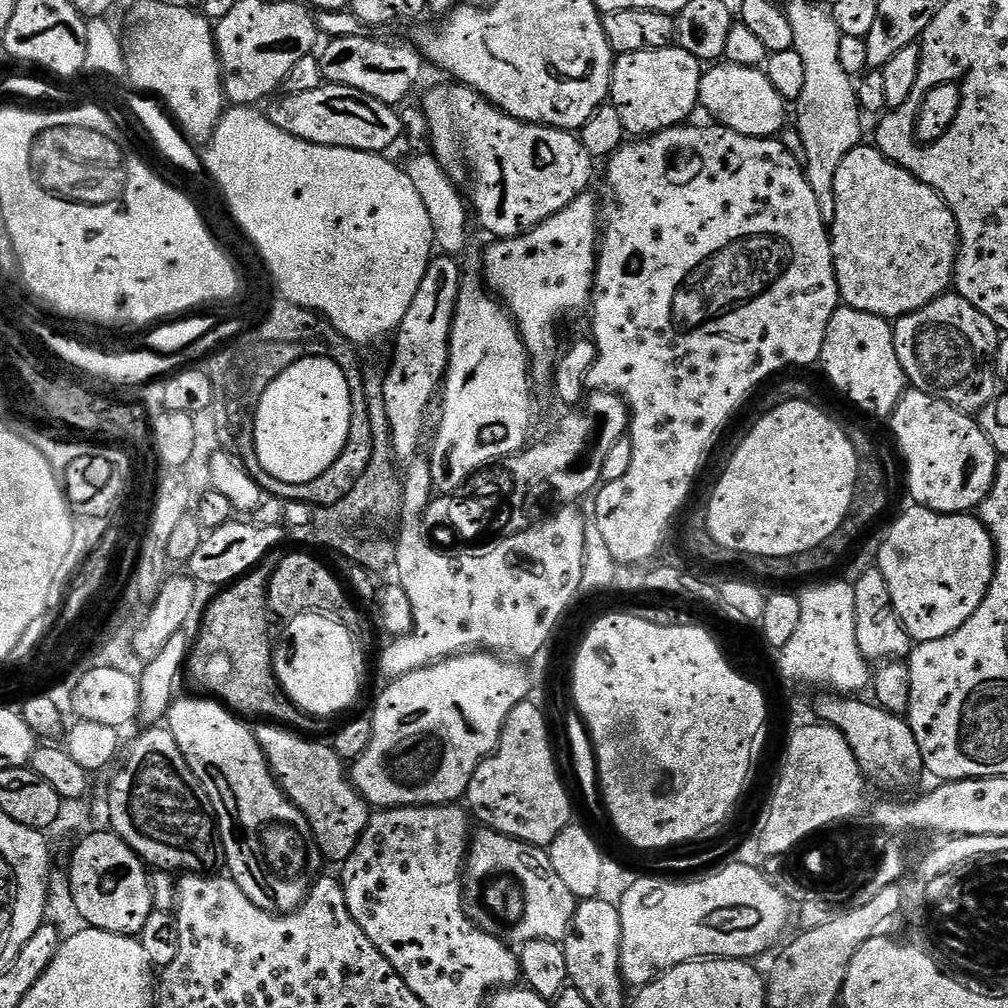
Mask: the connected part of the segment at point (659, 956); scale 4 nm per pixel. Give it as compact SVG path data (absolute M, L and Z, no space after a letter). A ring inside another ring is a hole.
M736 864L728 865L725 869L719 871L709 871L707 874L701 875L699 878L688 878L683 882L685 884L656 884L648 892L647 879L636 878L632 880L632 885L625 892L625 896L621 898L618 905L621 914L621 964L620 970L623 976L625 985L631 986L633 989L639 990L645 984L655 980L662 972L685 964L697 958L723 958L726 960L748 960L749 958L756 958L759 952L764 952L772 943L775 942L776 936L780 936L788 928L788 909L790 903L783 891L771 884L763 871L759 867L751 864Z

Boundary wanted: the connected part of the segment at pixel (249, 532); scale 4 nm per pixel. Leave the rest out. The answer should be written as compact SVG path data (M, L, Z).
M229 522L211 529L205 535L202 546L194 553L186 565L187 575L196 581L197 585L220 584L227 586L233 580L239 580L247 572L251 572L265 556L273 551L272 547L283 538L285 529L283 527L265 528L256 522L250 524L236 524Z

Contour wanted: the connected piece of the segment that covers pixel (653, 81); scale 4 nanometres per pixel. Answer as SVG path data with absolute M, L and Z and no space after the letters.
M669 46L666 48L647 48L646 50L638 50L637 52L621 52L615 57L612 66L612 90L610 93L610 107L618 110L618 115L622 117L622 126L625 133L632 138L647 138L657 136L662 130L667 128L679 128L692 116L692 111L697 111L700 102L700 77L702 75L702 62L698 58L694 58L694 54L690 54L686 50L682 50L679 46Z

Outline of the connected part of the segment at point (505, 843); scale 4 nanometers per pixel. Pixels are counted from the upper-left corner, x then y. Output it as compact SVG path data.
M480 830L480 832L471 837L466 853L466 867L464 870L464 906L468 910L468 919L481 928L486 934L496 936L499 940L503 940L509 946L519 946L530 942L531 940L555 940L562 942L566 938L566 934L572 925L572 919L576 913L576 905L578 903L574 894L570 894L570 889L566 886L566 882L562 882L562 878L558 878L558 874L554 870L552 860L548 857L547 851L543 847L535 844L527 844L521 840L515 840L512 836L503 836L500 832L491 830Z

